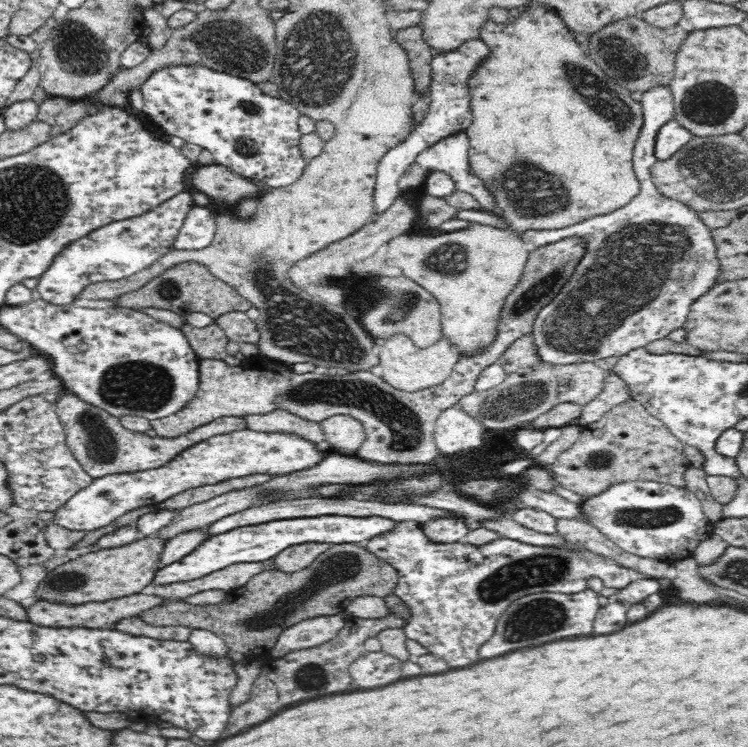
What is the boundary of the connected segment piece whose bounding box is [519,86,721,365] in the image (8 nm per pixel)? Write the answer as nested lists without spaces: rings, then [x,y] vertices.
[[[660,86],[643,94],[641,105],[644,124],[634,147],[634,172],[640,181],[640,192],[626,205],[610,214],[589,218],[587,221],[556,230],[526,230],[519,236],[525,243],[544,246],[562,238],[577,236],[587,246],[584,258],[575,273],[567,280],[556,298],[538,313],[533,326],[533,337],[541,360],[556,365],[580,364],[624,356],[630,351],[666,338],[670,332],[682,328],[688,320],[691,305],[720,283],[721,264],[711,228],[702,222],[699,211],[668,198],[652,182],[651,167],[656,157],[656,137],[664,123],[675,118],[674,95],[670,86]]]

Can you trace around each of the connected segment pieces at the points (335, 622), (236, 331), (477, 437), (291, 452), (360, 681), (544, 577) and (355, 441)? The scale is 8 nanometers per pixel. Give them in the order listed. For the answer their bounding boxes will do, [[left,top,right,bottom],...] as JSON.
[[269,614,346,658],[215,312,260,345],[433,404,484,455],[55,430,326,533],[349,650,402,688],[362,521,632,668],[321,415,366,454]]

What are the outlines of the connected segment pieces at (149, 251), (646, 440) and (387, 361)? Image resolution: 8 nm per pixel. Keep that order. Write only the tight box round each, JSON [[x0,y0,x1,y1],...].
[[21,191,194,306],[547,398,690,498],[379,333,460,392]]

